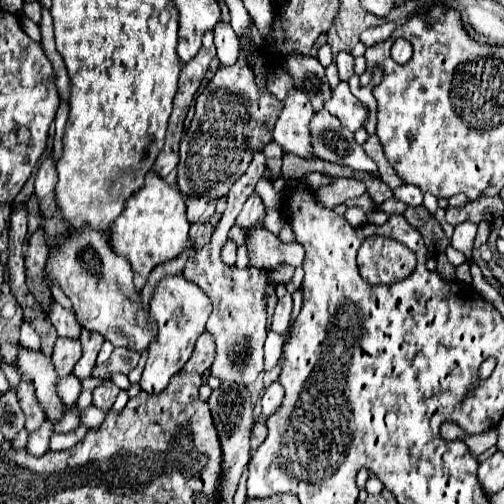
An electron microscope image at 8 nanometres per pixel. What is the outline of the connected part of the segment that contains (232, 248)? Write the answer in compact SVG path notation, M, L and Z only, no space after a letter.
M225 241L225 245L221 247L221 259L223 259L223 263L235 265L235 251L237 251L237 245L233 241Z

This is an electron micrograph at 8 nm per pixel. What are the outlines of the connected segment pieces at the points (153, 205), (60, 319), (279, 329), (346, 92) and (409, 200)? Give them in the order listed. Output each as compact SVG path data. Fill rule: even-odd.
M149 171L145 175L145 185L125 199L123 213L113 221L109 239L111 247L117 255L123 255L129 259L133 269L133 281L135 287L141 291L149 271L165 263L169 259L175 259L183 249L185 241L189 237L189 221L185 217L185 199L177 187L171 187L161 179L157 173Z
M51 303L51 311L49 311L49 319L57 329L59 337L79 337L81 333L81 325L77 323L73 311L63 309L59 303Z
M287 293L285 297L279 299L277 307L275 307L275 315L273 315L273 325L271 329L279 335L285 335L287 329L289 329L289 323L291 323L291 311L293 311L293 299L291 295Z
M339 83L333 89L333 95L329 101L325 101L325 109L339 117L343 127L347 127L351 133L361 129L365 125L369 109L351 93L349 83Z
M403 183L397 189L393 189L393 197L403 201L403 203L407 203L407 205L421 205L423 203L421 189L415 187L415 185L407 185L407 183Z

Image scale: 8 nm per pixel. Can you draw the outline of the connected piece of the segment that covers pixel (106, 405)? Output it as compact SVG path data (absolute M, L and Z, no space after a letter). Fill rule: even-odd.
M108 381L106 384L98 386L93 390L93 405L103 409L103 411L109 411L119 392L119 387Z

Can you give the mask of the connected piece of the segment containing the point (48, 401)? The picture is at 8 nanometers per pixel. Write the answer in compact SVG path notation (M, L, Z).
M21 343L17 345L17 359L15 365L19 373L31 381L35 389L35 397L39 401L39 407L43 409L45 417L55 427L63 415L65 415L65 403L57 395L57 383L59 375L55 371L55 365L49 357L45 357L41 351L25 349Z

